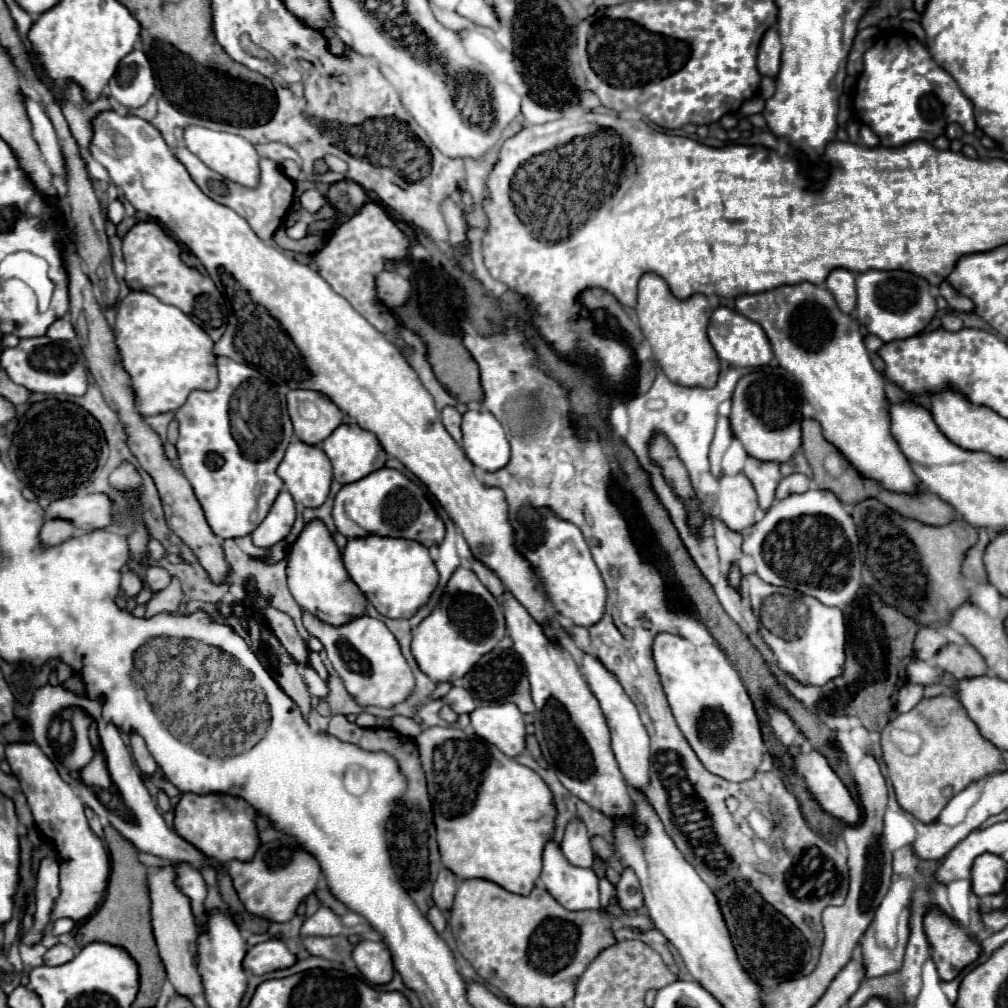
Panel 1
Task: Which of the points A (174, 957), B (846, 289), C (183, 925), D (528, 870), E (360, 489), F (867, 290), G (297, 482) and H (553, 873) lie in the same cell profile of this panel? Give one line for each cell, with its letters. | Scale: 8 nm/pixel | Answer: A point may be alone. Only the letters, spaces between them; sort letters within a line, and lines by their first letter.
A C
B
D
E
F
G
H

